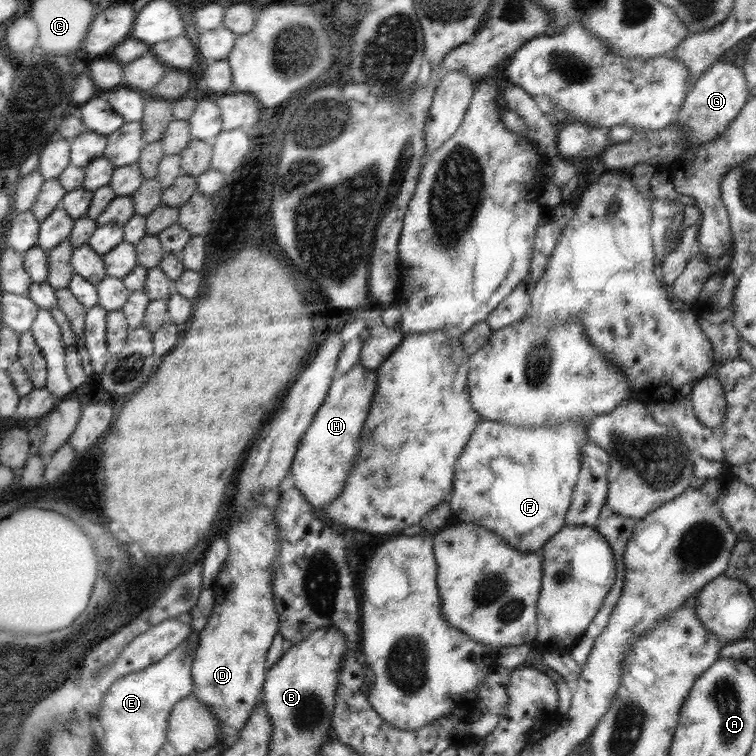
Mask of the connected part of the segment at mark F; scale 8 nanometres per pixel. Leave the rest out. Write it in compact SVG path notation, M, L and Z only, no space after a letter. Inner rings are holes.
M581 416L581 418L575 418L575 420L563 420L563 422L555 422L555 424L543 424L542 426L512 426L507 422L495 422L494 420L486 420L481 418L478 423L476 430L472 433L468 444L464 447L462 454L458 457L457 463L455 464L455 475L453 480L453 487L447 496L446 501L450 505L452 519L458 521L464 521L464 523L471 523L483 527L486 530L500 536L510 547L516 548L516 550L522 553L538 553L541 552L541 548L544 544L555 536L562 527L565 526L565 516L568 512L570 503L572 502L572 493L574 492L574 485L577 483L579 472L581 469L581 446L588 442L588 440L582 439L584 433L580 435L578 428L585 428L591 421L591 416ZM492 462L498 462L498 468L490 468Z

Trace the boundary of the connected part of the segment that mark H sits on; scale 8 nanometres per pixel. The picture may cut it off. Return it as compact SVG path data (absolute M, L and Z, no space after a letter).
M361 364L354 365L346 374L337 375L327 392L327 397L319 405L310 426L298 441L291 467L295 487L306 497L306 500L317 510L323 510L327 504L341 495L345 480L354 466L358 454L357 440L360 436L363 422L370 410L372 395L378 384L375 369L366 368Z

